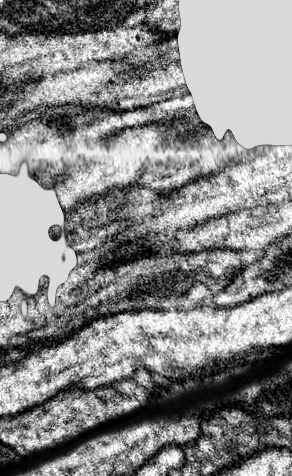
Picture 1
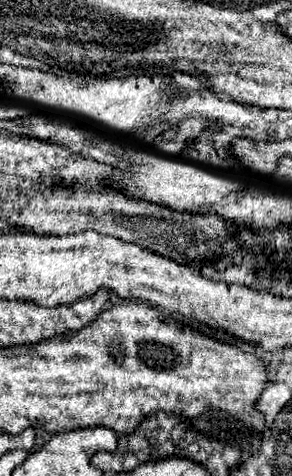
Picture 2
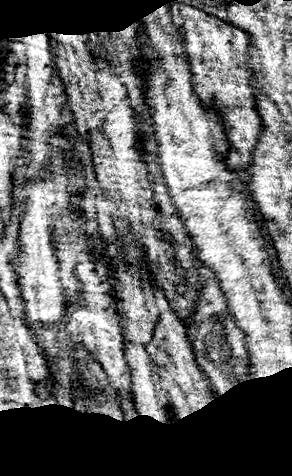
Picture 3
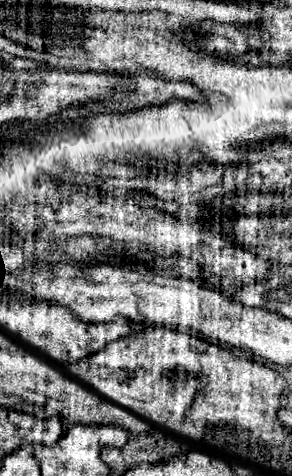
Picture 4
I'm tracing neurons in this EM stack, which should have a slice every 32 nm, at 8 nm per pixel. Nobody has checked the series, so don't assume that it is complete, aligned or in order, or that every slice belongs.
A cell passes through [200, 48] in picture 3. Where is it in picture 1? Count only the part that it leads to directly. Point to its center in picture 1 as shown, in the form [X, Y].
[43, 434]

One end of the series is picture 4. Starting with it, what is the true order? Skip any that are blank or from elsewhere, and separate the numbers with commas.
4, 3, 1, 2

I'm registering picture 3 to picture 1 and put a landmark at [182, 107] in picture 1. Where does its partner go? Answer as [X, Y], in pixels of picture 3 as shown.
[36, 352]

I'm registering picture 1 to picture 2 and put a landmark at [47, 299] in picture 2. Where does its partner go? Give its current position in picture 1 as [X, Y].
[83, 385]

